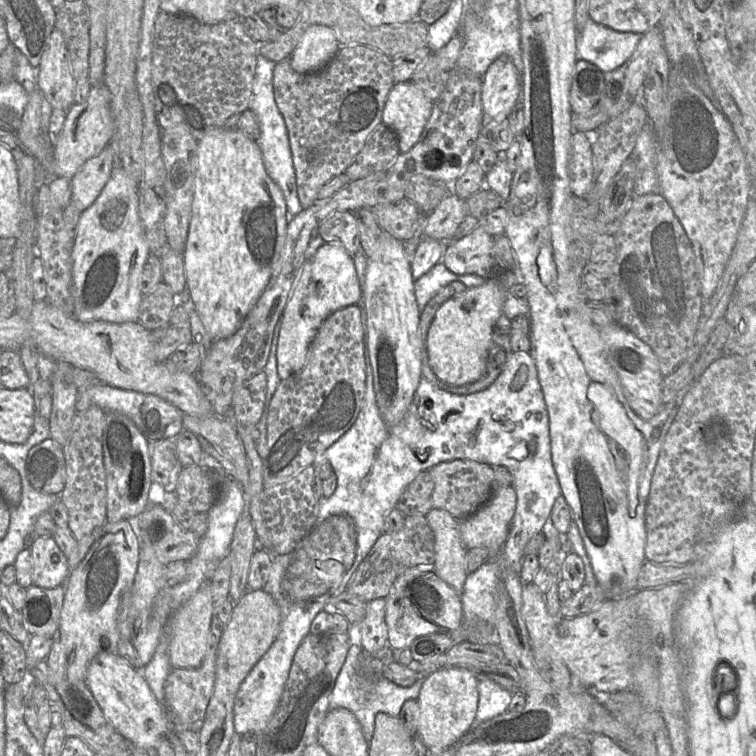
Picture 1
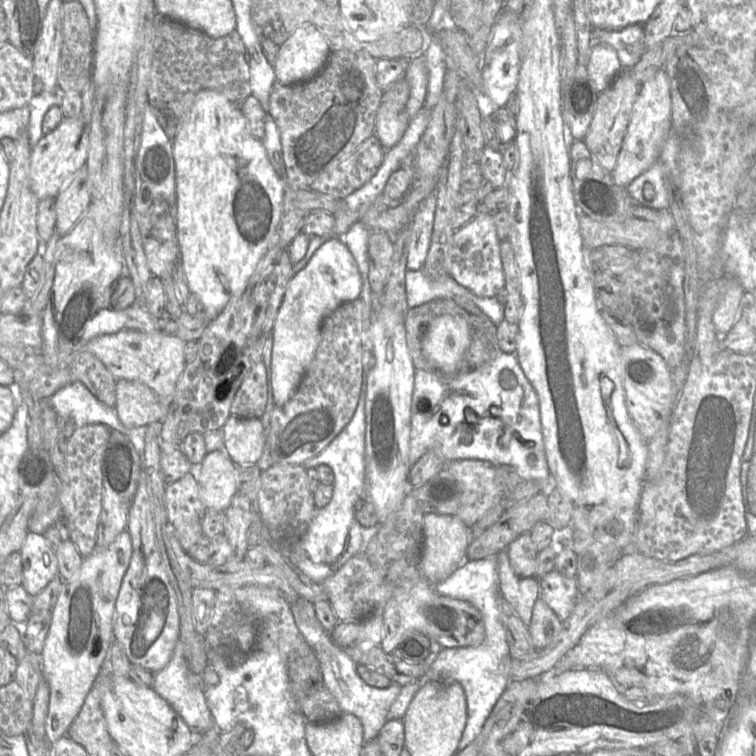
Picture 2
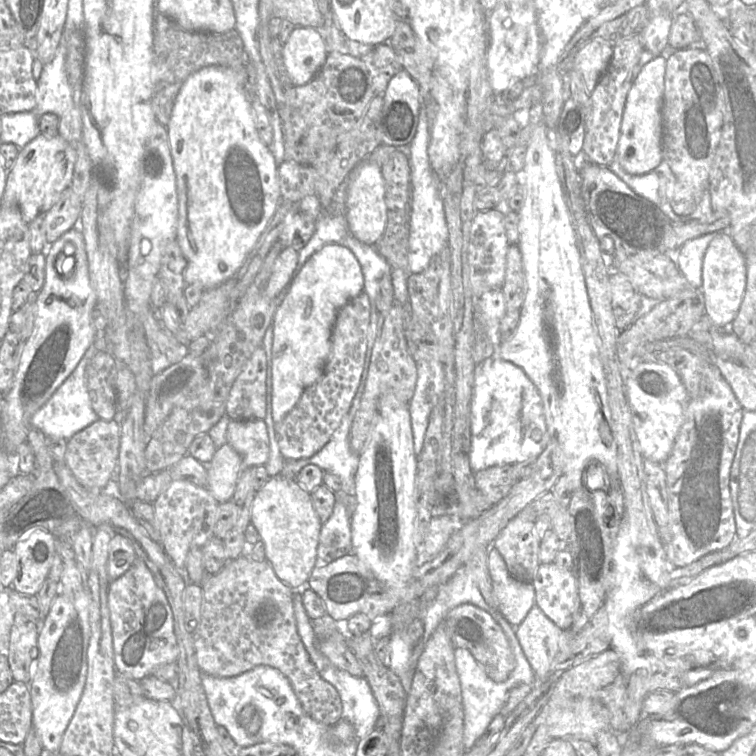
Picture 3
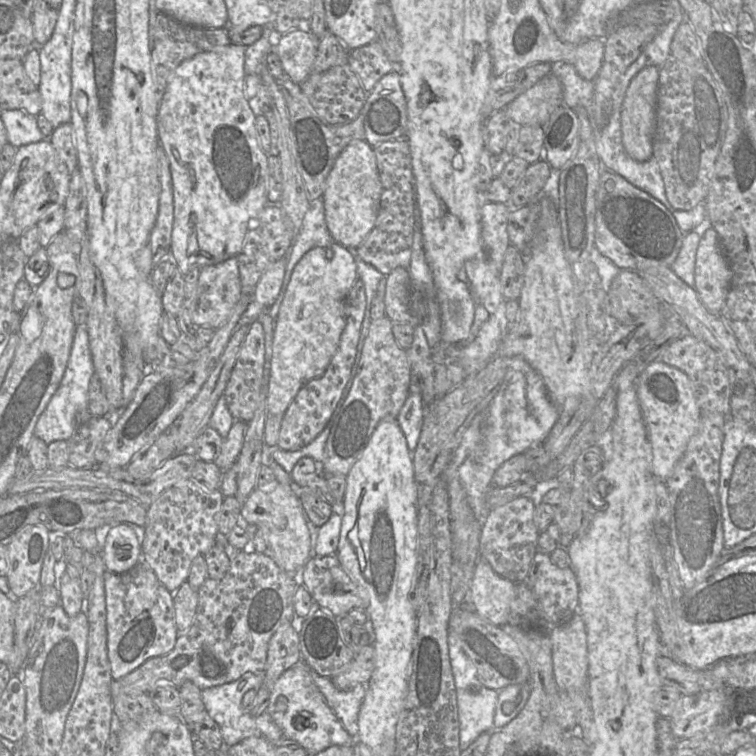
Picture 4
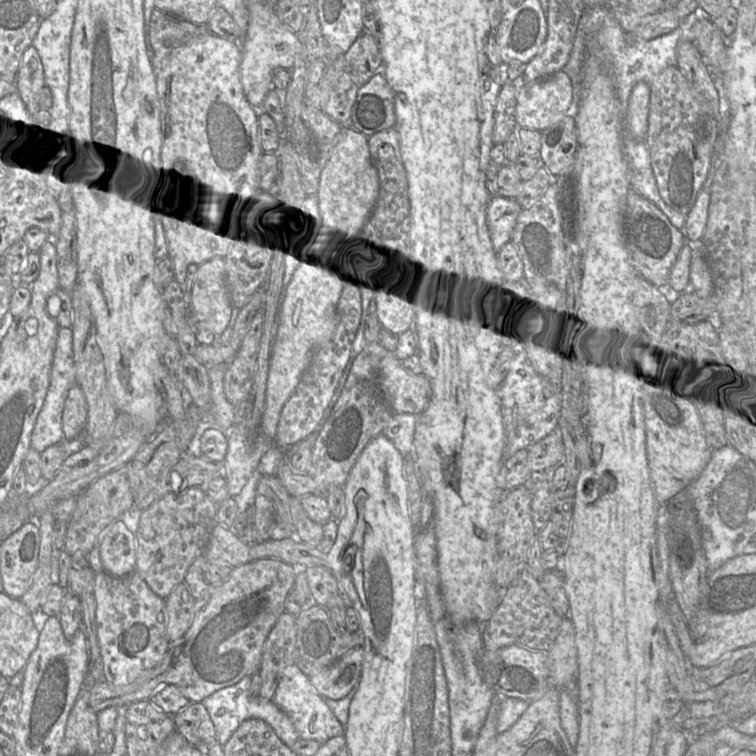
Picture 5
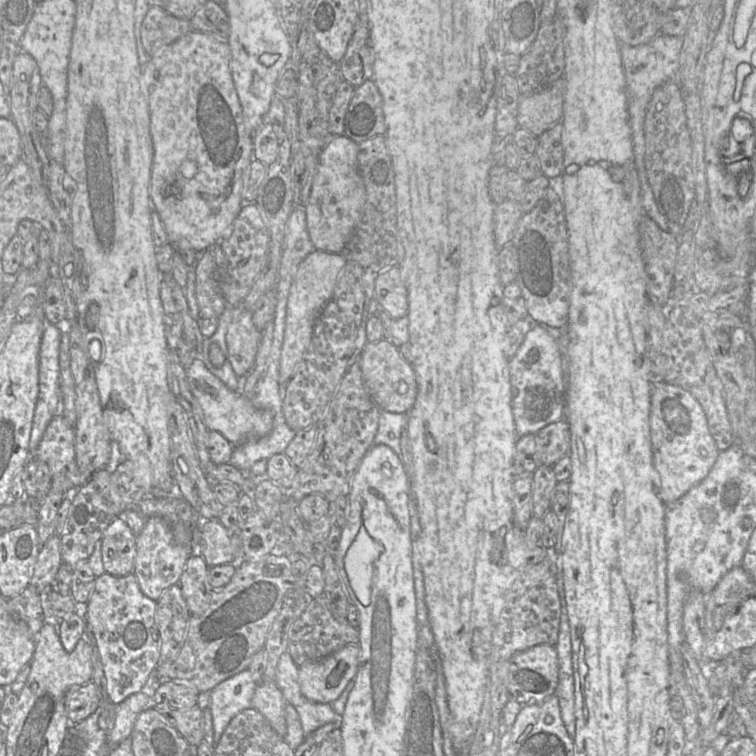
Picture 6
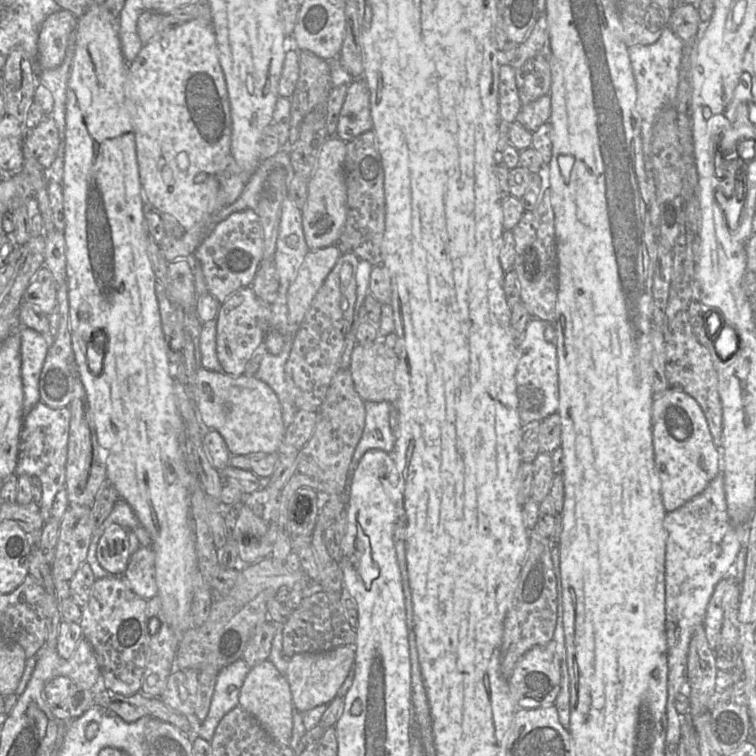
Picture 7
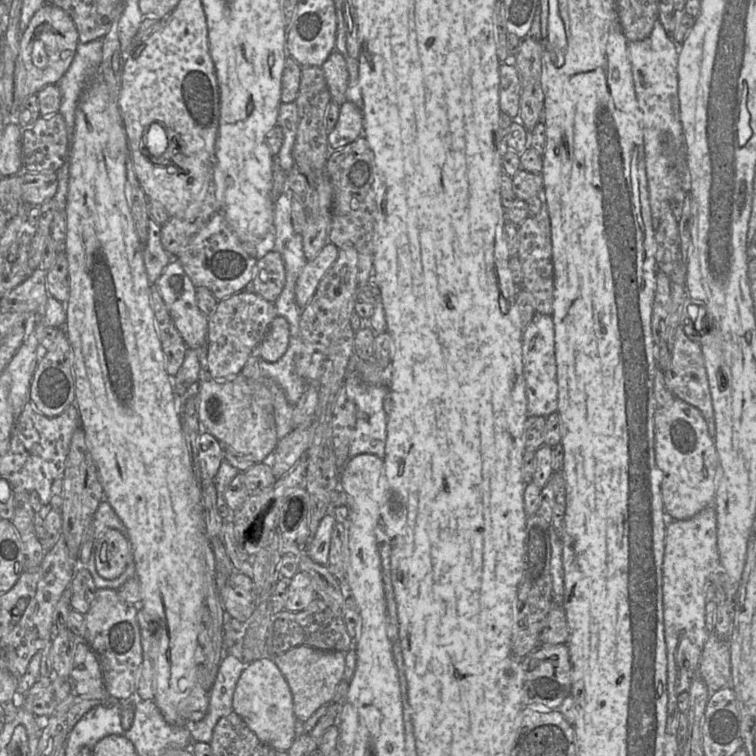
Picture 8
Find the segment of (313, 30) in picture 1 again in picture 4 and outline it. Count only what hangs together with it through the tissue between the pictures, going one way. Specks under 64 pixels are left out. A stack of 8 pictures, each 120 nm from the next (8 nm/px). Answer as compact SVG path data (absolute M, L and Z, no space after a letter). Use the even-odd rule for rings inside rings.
M292 29L274 38L284 73L296 84L303 83L311 74L318 40L309 30Z

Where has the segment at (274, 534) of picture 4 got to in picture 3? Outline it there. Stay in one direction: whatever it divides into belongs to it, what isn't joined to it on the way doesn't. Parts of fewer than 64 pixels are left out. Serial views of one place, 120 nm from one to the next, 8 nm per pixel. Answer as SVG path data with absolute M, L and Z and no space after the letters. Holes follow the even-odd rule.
M288 474L270 477L256 492L251 507L251 523L257 529L260 540L264 543L266 560L280 580L293 590L306 587L315 567L322 526L313 507L311 493Z

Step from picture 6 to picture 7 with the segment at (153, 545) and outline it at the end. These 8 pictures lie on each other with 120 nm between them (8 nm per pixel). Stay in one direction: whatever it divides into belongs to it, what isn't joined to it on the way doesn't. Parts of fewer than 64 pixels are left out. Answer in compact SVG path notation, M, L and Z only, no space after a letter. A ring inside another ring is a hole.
M140 546L131 555L128 566L121 576L131 590L145 600L150 600L158 593L155 580L155 553L152 547Z

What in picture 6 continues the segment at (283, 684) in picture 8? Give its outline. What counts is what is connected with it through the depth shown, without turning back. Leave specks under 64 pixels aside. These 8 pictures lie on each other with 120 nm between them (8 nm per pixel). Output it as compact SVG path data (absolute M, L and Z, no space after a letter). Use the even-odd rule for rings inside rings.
M262 680L258 683L252 697L252 708L259 711L281 737L285 737L287 731L287 704L275 681Z

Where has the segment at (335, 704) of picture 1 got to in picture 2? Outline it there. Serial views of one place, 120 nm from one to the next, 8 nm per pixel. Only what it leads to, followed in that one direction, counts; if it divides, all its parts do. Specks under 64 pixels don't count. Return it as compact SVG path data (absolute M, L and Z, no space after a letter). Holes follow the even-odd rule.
M299 597L297 602L292 604L291 609L299 631L313 649L319 661L323 684L337 699L342 713L352 713L360 719L363 726L364 743L375 739L381 728L388 721L387 714L391 705L399 696L402 686L397 683L392 683L386 688L368 685L357 673L357 663L343 648L333 642L330 634L323 628L316 617L312 602Z

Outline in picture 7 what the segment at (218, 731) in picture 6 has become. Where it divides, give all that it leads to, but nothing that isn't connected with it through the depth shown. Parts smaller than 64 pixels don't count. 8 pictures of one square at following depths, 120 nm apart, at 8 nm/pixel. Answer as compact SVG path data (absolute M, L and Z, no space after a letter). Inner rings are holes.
M238 659L220 670L207 717L201 723L194 722L191 738L200 737L211 743L222 718L239 706L239 695L250 668L243 659Z

